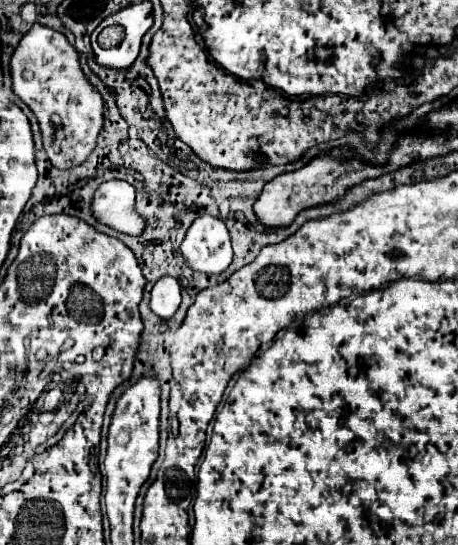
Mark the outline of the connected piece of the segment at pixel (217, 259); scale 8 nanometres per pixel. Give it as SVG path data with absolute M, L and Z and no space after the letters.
M211 215L197 217L181 243L181 253L191 257L191 265L201 273L223 273L233 259L225 223Z

